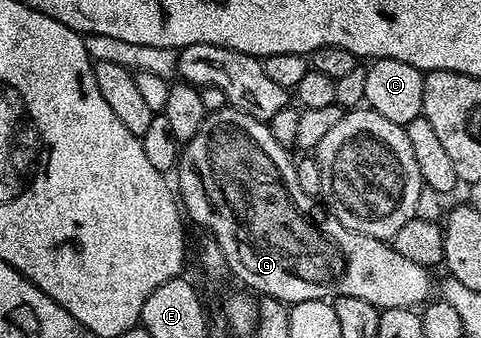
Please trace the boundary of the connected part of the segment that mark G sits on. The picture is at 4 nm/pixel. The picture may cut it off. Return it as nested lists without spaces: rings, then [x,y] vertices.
[[[217,107],[212,111],[206,112],[199,131],[195,131],[193,138],[180,150],[179,160],[175,166],[175,178],[177,177],[175,189],[179,194],[180,204],[183,206],[188,220],[190,217],[195,224],[202,225],[209,232],[206,234],[212,240],[219,243],[219,247],[225,256],[225,261],[228,263],[230,274],[245,283],[247,285],[245,287],[249,288],[252,292],[259,291],[258,294],[273,297],[277,301],[283,301],[287,305],[294,305],[299,302],[351,297],[366,299],[366,301],[376,306],[378,310],[405,309],[420,306],[430,296],[430,294],[428,295],[429,281],[425,278],[425,273],[427,273],[426,266],[411,263],[411,259],[405,259],[403,255],[399,255],[393,249],[392,244],[385,242],[380,237],[365,237],[362,233],[356,233],[347,227],[343,227],[343,223],[339,223],[339,219],[335,219],[318,198],[307,195],[307,191],[303,191],[303,187],[299,187],[297,167],[294,158],[289,158],[289,153],[290,150],[286,146],[281,145],[279,139],[275,139],[275,135],[271,135],[266,122],[255,119],[251,115],[247,115],[243,111],[232,107]]]

